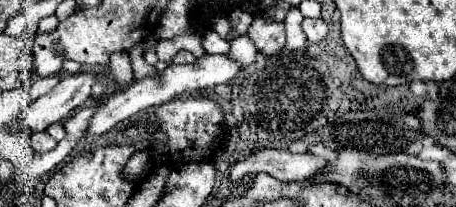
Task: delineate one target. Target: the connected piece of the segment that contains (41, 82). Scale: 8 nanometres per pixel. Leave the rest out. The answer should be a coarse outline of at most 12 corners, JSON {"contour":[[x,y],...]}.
{"contour":[[57,76],[39,78],[31,86],[29,100],[47,94],[57,82]]}

